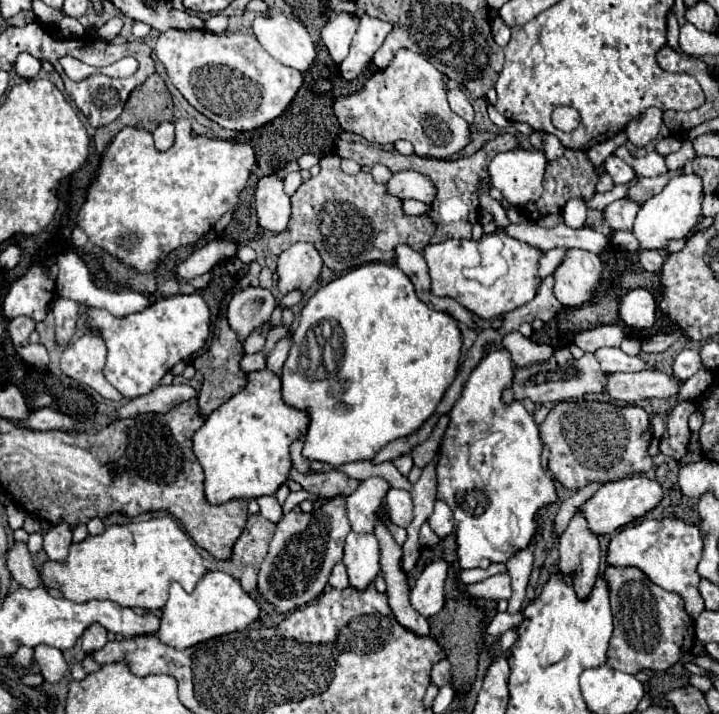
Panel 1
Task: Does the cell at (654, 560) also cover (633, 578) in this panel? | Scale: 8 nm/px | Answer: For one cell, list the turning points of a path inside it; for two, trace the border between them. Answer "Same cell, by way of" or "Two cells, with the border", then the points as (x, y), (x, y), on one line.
Two cells, with the border (605, 566), (636, 567), (640, 569), (655, 585), (659, 585), (665, 591), (677, 593), (683, 599), (685, 611), (694, 620)

